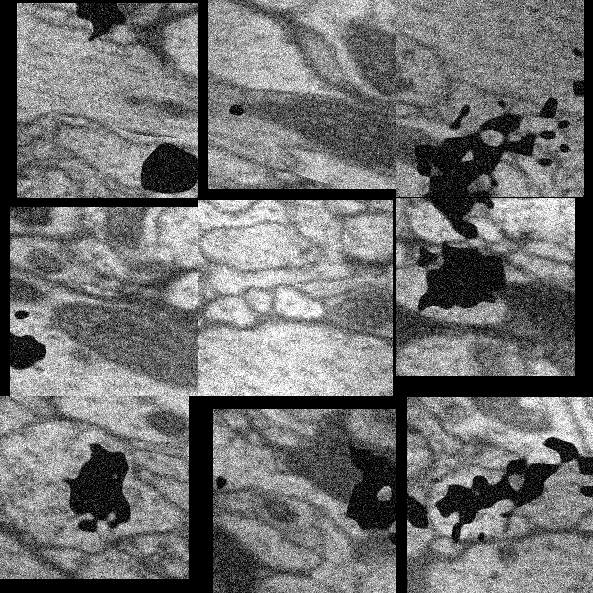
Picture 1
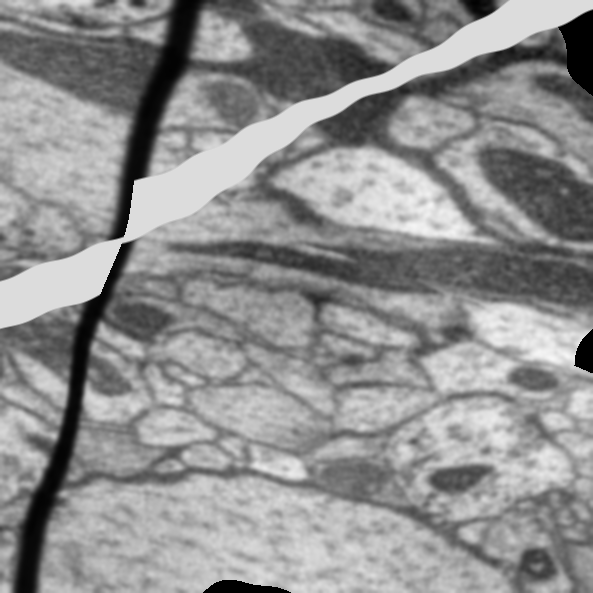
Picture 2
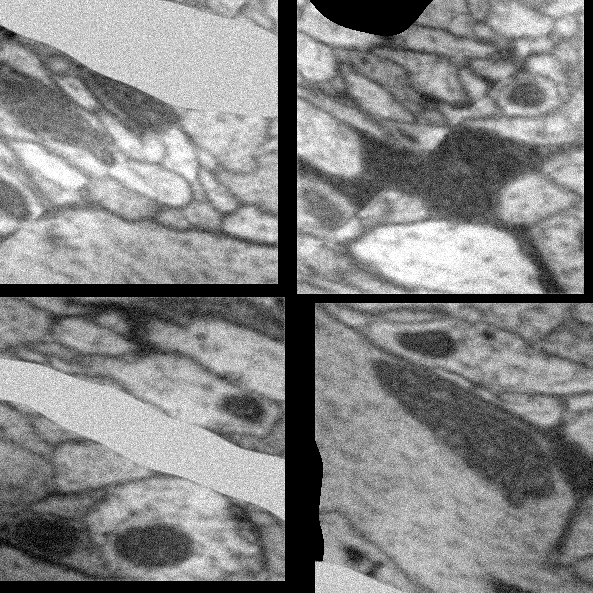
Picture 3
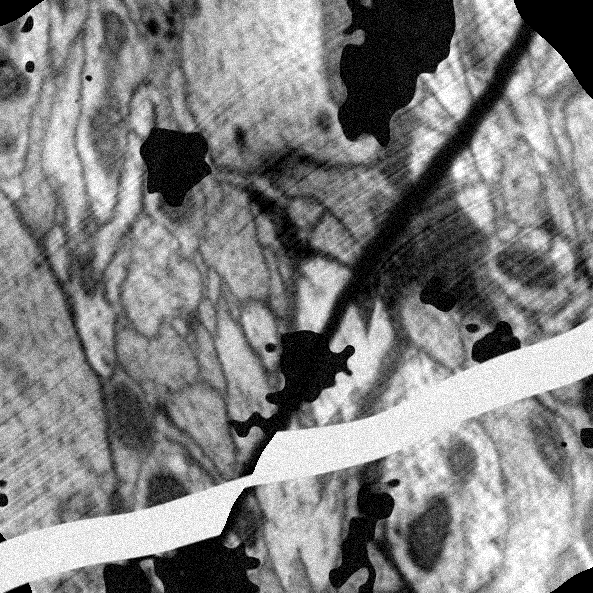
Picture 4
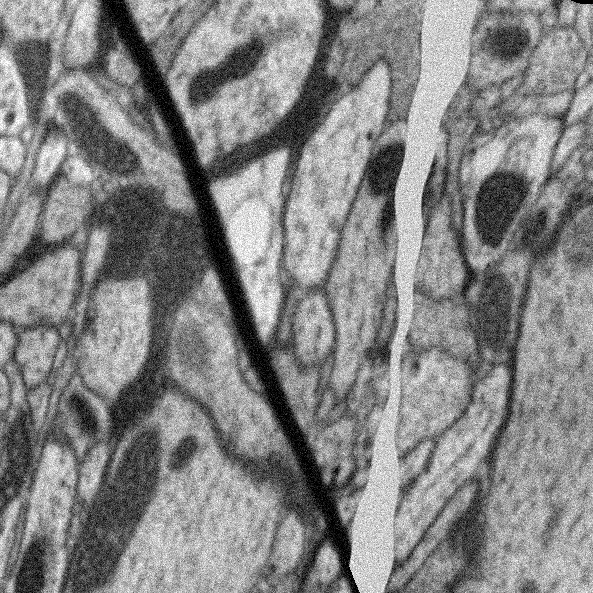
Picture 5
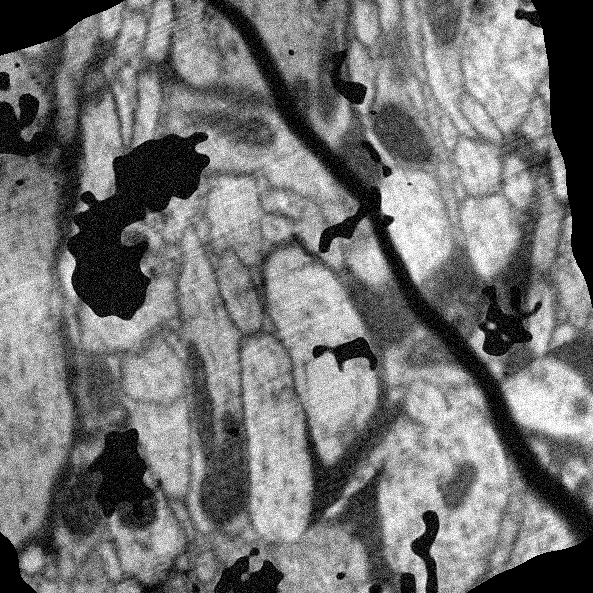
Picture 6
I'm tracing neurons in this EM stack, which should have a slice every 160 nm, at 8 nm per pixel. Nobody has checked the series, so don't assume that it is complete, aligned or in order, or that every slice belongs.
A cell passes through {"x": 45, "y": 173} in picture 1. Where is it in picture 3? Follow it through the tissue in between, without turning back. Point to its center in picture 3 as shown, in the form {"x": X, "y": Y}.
{"x": 236, "y": 137}

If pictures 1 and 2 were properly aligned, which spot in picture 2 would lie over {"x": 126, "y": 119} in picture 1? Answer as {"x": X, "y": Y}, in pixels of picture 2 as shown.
{"x": 323, "y": 286}

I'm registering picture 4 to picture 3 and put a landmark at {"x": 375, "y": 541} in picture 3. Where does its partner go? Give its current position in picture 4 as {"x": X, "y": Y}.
{"x": 199, "y": 29}

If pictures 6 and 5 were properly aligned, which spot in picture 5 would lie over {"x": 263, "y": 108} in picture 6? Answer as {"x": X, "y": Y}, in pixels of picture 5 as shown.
{"x": 248, "y": 498}

